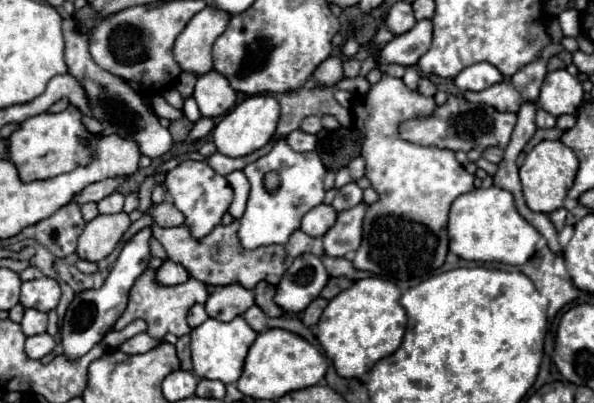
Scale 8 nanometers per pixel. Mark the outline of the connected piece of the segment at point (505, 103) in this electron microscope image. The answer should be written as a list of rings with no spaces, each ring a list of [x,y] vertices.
[[[501,81],[489,89],[483,89],[483,91],[463,91],[463,97],[473,101],[473,103],[485,103],[489,107],[495,107],[497,111],[511,111],[511,113],[517,113],[519,111],[519,105],[521,105],[521,95],[519,91],[507,83],[507,81]]]

